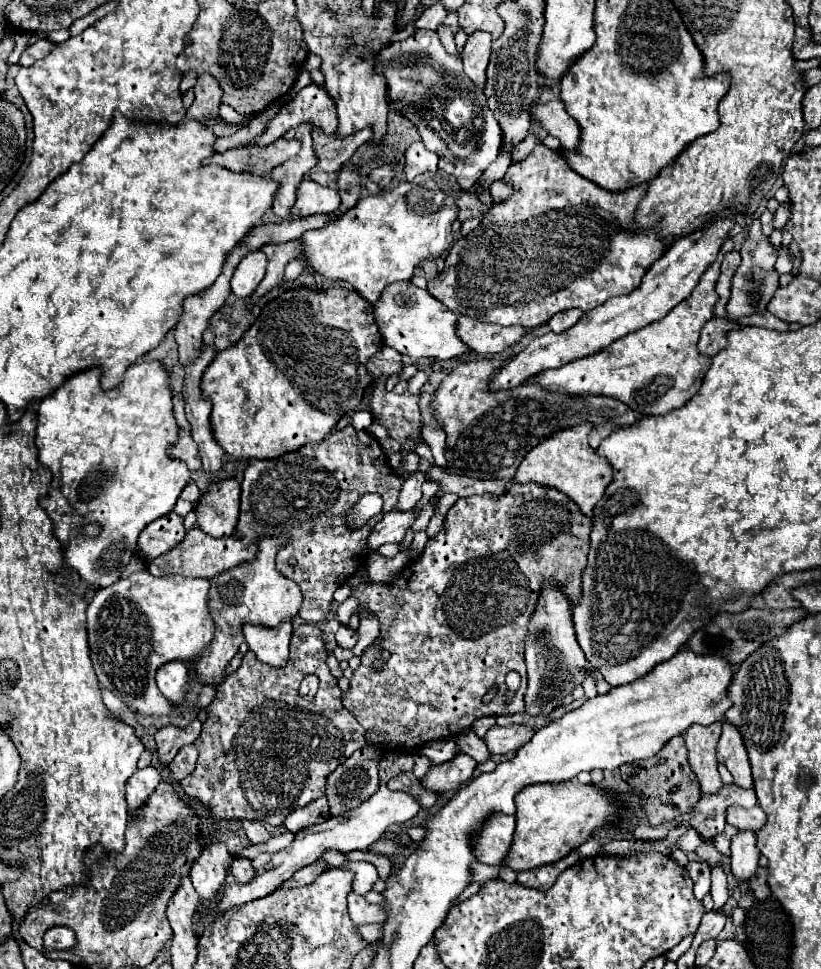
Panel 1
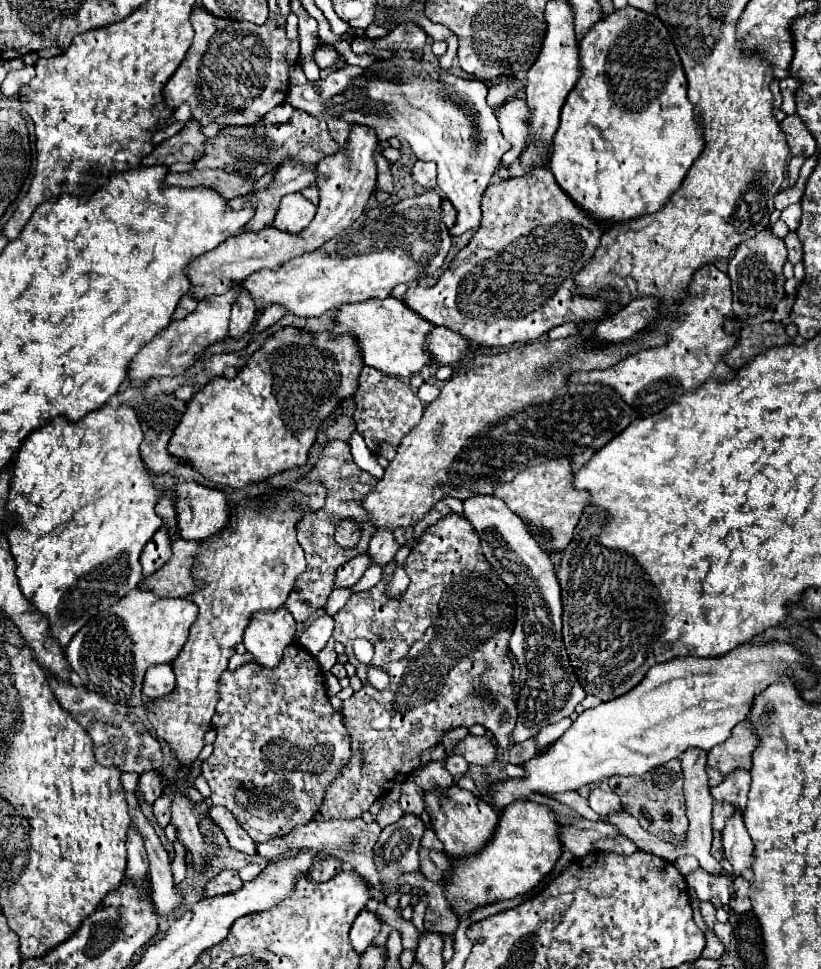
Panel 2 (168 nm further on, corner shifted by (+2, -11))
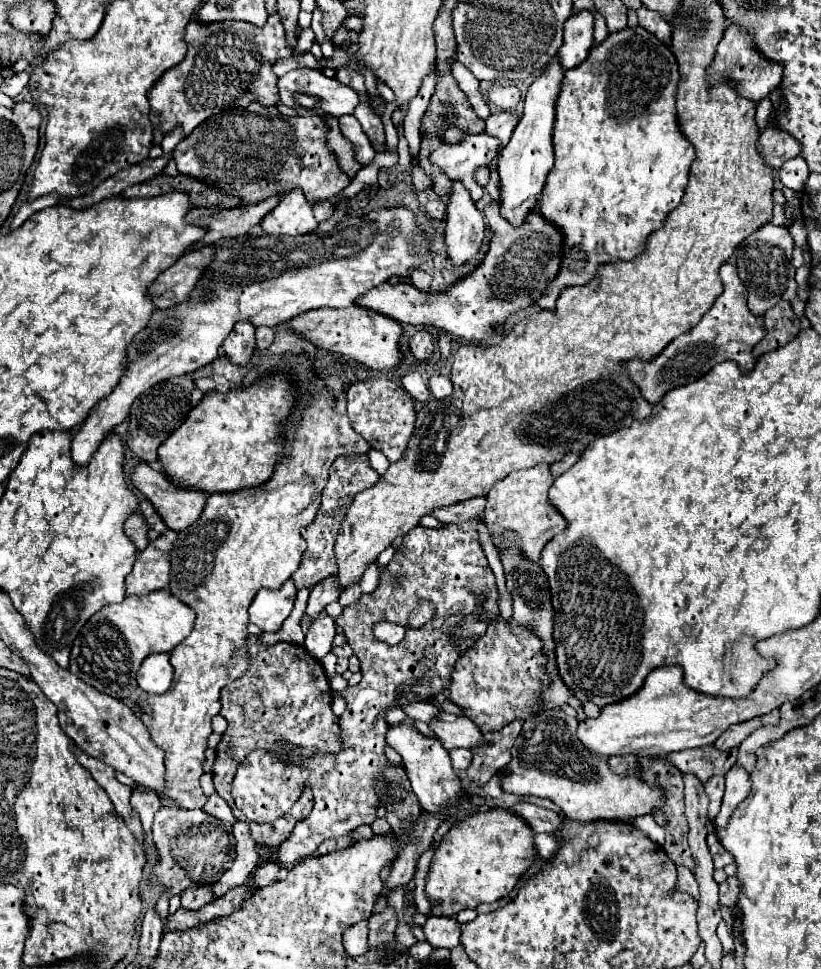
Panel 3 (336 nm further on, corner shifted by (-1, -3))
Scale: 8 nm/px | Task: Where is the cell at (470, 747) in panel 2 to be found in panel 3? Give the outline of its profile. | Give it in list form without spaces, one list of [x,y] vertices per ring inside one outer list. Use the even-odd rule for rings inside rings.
[[[438,711],[438,715],[428,723],[432,733],[442,741],[444,749],[456,747],[474,747],[482,741],[482,733],[478,727],[464,715],[452,715],[446,711]]]

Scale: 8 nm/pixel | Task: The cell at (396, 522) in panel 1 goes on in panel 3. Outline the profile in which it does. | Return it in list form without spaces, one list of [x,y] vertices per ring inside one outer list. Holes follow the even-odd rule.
[[[328,577],[324,579],[324,583],[318,583],[312,593],[310,593],[310,599],[308,599],[308,605],[306,605],[306,615],[316,619],[324,607],[332,601],[338,601],[338,595],[340,591],[336,589],[336,577]]]

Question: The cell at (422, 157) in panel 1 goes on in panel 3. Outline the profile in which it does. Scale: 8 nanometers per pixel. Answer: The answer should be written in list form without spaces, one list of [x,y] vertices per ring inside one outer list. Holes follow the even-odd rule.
[[[468,135],[468,139],[462,139],[460,143],[456,145],[440,145],[432,155],[430,155],[430,161],[436,163],[452,181],[454,179],[462,179],[464,187],[469,191],[472,200],[475,204],[482,198],[483,187],[476,183],[474,179],[474,171],[480,167],[480,165],[488,165],[500,151],[500,139],[492,137],[492,135]]]

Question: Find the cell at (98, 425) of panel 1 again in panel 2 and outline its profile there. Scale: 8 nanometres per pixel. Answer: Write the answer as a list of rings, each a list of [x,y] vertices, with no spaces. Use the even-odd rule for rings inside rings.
[[[119,405],[119,407],[101,407],[89,415],[85,415],[79,421],[69,421],[65,415],[59,415],[57,419],[45,423],[43,427],[39,427],[37,431],[33,431],[23,445],[17,451],[15,463],[13,463],[13,481],[11,481],[11,489],[9,489],[9,501],[7,501],[7,513],[11,519],[15,519],[21,525],[9,527],[7,531],[7,539],[11,545],[11,555],[17,563],[17,577],[19,577],[19,587],[23,591],[23,595],[43,613],[49,617],[49,625],[51,625],[51,635],[59,641],[61,647],[67,647],[71,637],[99,611],[107,609],[111,603],[115,603],[119,597],[123,597],[129,589],[137,587],[141,583],[141,563],[139,563],[139,555],[145,547],[145,543],[163,527],[161,517],[155,513],[155,505],[157,501],[163,497],[163,489],[155,487],[155,477],[147,471],[143,459],[141,459],[141,441],[143,441],[143,431],[141,431],[141,421],[139,421],[139,413],[133,405]]]

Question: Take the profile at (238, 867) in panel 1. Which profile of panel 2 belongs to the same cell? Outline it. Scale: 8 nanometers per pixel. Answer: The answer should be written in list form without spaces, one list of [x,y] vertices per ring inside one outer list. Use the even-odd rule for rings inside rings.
[[[225,869],[221,871],[217,877],[213,877],[207,885],[205,885],[205,895],[215,897],[215,895],[225,895],[225,893],[233,893],[243,885],[239,873],[233,869]]]

